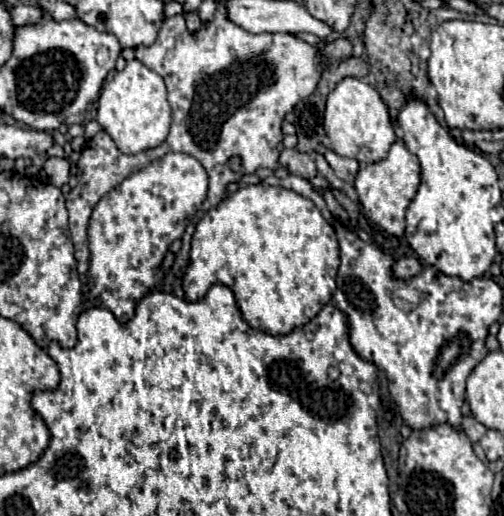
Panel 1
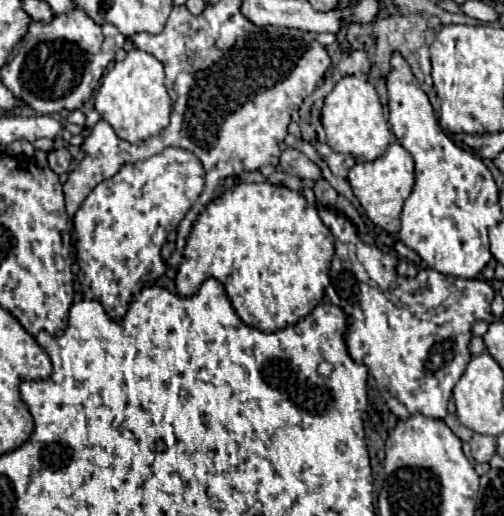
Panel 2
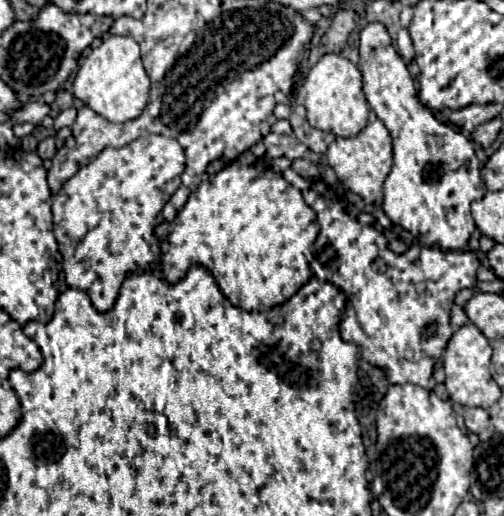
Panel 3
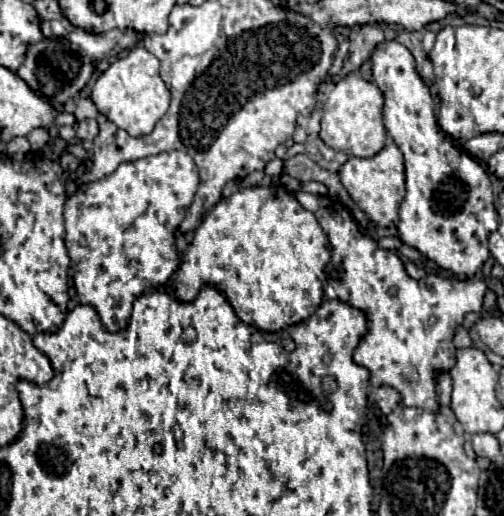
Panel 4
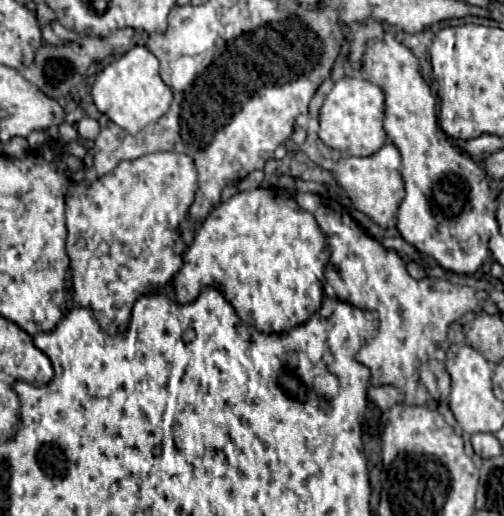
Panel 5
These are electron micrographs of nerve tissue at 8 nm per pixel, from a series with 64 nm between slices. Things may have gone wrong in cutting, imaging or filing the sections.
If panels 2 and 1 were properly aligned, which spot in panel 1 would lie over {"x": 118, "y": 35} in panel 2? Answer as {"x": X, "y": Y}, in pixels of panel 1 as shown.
{"x": 115, "y": 45}

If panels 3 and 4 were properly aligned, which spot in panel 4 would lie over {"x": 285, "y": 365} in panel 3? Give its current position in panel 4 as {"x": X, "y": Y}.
{"x": 295, "y": 386}

